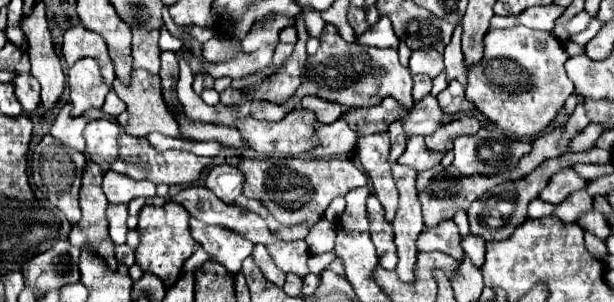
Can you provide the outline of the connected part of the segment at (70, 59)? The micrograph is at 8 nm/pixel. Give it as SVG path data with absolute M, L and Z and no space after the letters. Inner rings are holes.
M76 25L76 27L68 29L68 31L64 33L62 55L64 55L68 67L72 67L78 59L84 59L84 57L96 59L98 65L100 65L104 83L112 87L112 81L116 79L114 67L112 67L112 59L108 57L106 43L104 43L104 39L102 39L98 33L88 31L88 29L84 29L82 25Z

